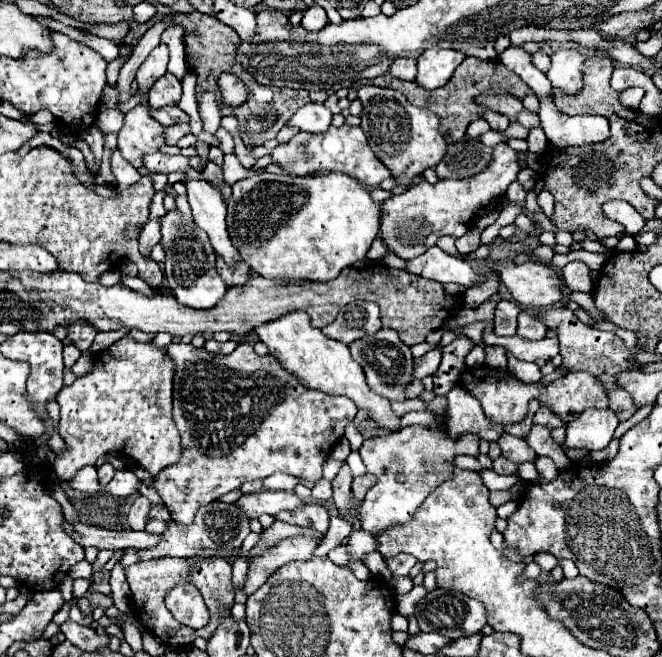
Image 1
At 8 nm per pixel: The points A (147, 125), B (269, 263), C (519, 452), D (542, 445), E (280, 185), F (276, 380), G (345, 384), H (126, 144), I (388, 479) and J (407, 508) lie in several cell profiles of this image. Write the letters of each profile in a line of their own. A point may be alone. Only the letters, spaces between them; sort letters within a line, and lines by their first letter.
A H
B E
C
D
F
G
I J

